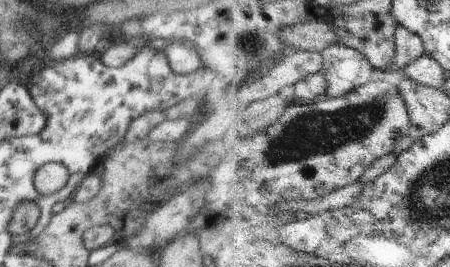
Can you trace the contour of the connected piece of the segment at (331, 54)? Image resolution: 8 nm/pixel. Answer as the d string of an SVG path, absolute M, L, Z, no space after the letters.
M335 44L322 53L323 69L329 78L328 97L343 97L373 79L372 61L357 48Z

